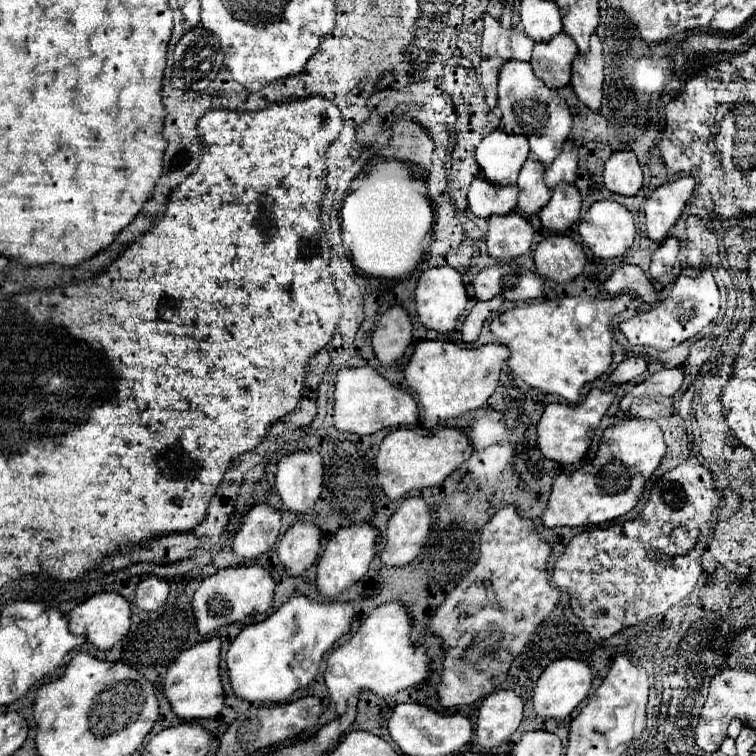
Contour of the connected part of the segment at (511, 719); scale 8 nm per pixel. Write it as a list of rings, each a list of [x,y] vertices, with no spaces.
[[[496,690],[482,700],[478,712],[478,744],[492,752],[504,744],[522,722],[524,702],[514,690]]]

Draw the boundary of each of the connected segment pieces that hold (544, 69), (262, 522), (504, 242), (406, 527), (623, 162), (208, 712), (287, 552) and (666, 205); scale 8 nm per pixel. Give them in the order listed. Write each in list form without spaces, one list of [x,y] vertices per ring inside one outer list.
[[[562,32],[550,38],[550,42],[534,44],[532,52],[532,68],[534,74],[548,86],[548,88],[564,88],[570,82],[570,68],[572,58],[578,54],[574,40]]]
[[[266,502],[254,504],[234,538],[236,554],[254,560],[274,548],[280,536],[280,512]]]
[[[510,212],[504,216],[488,218],[488,252],[498,260],[512,260],[516,256],[524,256],[530,252],[534,228],[526,216],[518,212]]]
[[[420,496],[406,498],[388,520],[386,546],[380,558],[386,566],[404,566],[412,562],[428,540],[430,532],[430,506]]]
[[[618,150],[604,164],[604,184],[620,196],[634,196],[642,188],[642,168],[632,150]]]
[[[212,636],[208,640],[202,640],[188,650],[184,650],[176,662],[168,668],[166,682],[164,682],[164,694],[168,702],[172,704],[172,710],[182,720],[192,718],[214,718],[222,704],[224,704],[224,686],[220,678],[220,636]]]
[[[294,522],[278,542],[278,558],[282,566],[298,576],[310,568],[320,552],[322,532],[310,522]]]
[[[678,178],[658,186],[652,196],[646,200],[646,232],[654,242],[662,242],[668,236],[668,230],[680,218],[688,198],[694,190],[694,178]]]

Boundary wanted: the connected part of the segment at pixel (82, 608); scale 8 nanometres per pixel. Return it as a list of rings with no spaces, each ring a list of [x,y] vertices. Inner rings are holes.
[[[116,590],[98,592],[98,594],[90,596],[88,600],[84,600],[80,606],[76,606],[70,612],[70,630],[72,630],[72,634],[86,636],[88,642],[94,644],[102,652],[108,652],[118,640],[122,640],[128,634],[130,624],[132,624],[132,620],[130,620],[130,604]]]

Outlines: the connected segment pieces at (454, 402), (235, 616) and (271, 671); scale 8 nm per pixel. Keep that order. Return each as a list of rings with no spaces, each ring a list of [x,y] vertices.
[[[446,340],[420,342],[406,366],[406,384],[416,392],[424,408],[424,426],[436,428],[442,420],[456,418],[464,412],[482,408],[498,386],[502,362],[510,358],[510,350],[502,344],[484,344],[478,348],[460,348]]]
[[[254,564],[254,566],[236,566],[236,568],[222,568],[216,574],[204,578],[194,594],[192,610],[196,614],[196,624],[200,634],[216,634],[222,626],[242,622],[246,616],[266,614],[272,606],[274,598],[274,578],[268,568]]]
[[[304,594],[288,598],[266,620],[248,624],[230,644],[226,662],[234,692],[248,702],[280,704],[298,688],[306,688],[318,674],[322,656],[338,638],[350,632],[352,602],[316,602]]]

